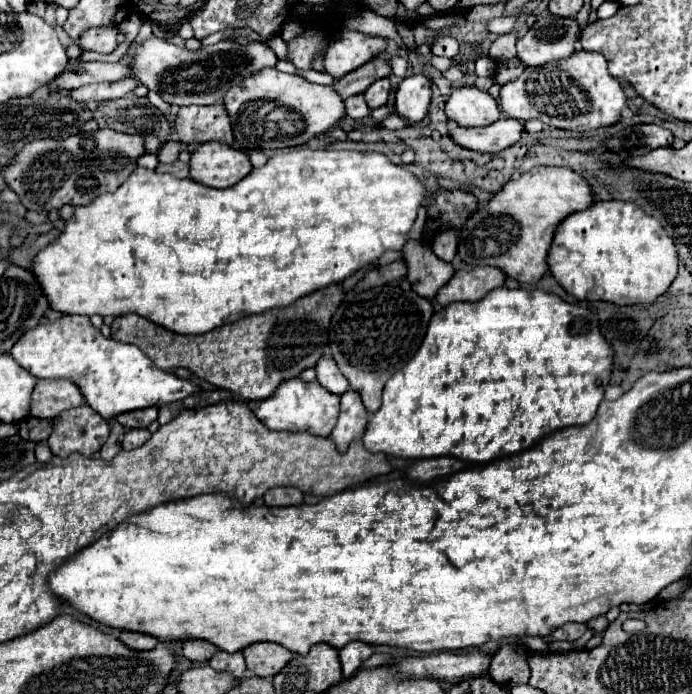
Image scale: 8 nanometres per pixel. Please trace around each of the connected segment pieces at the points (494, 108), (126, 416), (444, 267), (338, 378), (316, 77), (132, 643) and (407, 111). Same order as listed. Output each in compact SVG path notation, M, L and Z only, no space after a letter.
M460 86L446 102L446 116L458 126L488 126L500 118L500 110L488 92L476 86Z
M142 408L132 410L116 416L116 422L120 422L124 428L148 428L150 422L154 422L158 416L158 408Z
M420 208L418 218L414 222L412 232L409 232L410 242L404 246L404 260L408 264L408 282L412 284L414 292L420 292L420 296L434 300L438 290L448 284L448 280L454 276L454 266L450 262L440 260L428 246L420 244L427 220L427 209Z
M322 358L320 364L316 364L316 378L318 382L332 394L344 394L348 390L348 380L342 376L342 372L336 368L336 362L330 358Z
M297 69L296 74L302 76L303 78L306 78L306 80L308 80L309 82L321 85L332 85L335 81L335 79L329 74L319 72L314 69L310 70Z
M118 632L118 638L128 644L130 648L136 648L136 650L142 650L142 648L154 648L156 646L156 638L150 636L150 634L140 634L140 632Z
M414 74L402 80L396 92L396 112L410 124L420 122L430 104L430 82L424 74Z

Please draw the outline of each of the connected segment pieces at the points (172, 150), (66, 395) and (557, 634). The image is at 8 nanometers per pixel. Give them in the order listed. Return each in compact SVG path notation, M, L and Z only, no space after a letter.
M172 140L172 142L162 144L162 148L158 150L158 162L170 164L170 162L176 160L178 152L180 152L180 142L178 142L178 140Z
M38 380L32 392L32 416L36 418L56 418L64 410L84 404L80 388L68 380Z
M568 622L560 628L556 628L552 634L548 634L544 640L578 640L586 630L586 624L578 622Z

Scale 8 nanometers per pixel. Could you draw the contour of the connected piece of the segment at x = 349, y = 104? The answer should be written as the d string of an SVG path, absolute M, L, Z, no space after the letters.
M362 94L346 98L344 104L346 104L346 114L350 118L366 118L366 116L370 116L370 106L366 104L366 100L364 100Z

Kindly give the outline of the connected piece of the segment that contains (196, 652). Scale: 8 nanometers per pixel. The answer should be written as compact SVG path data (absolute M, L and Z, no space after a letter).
M182 640L182 654L192 662L206 662L216 652L216 646L208 640Z

